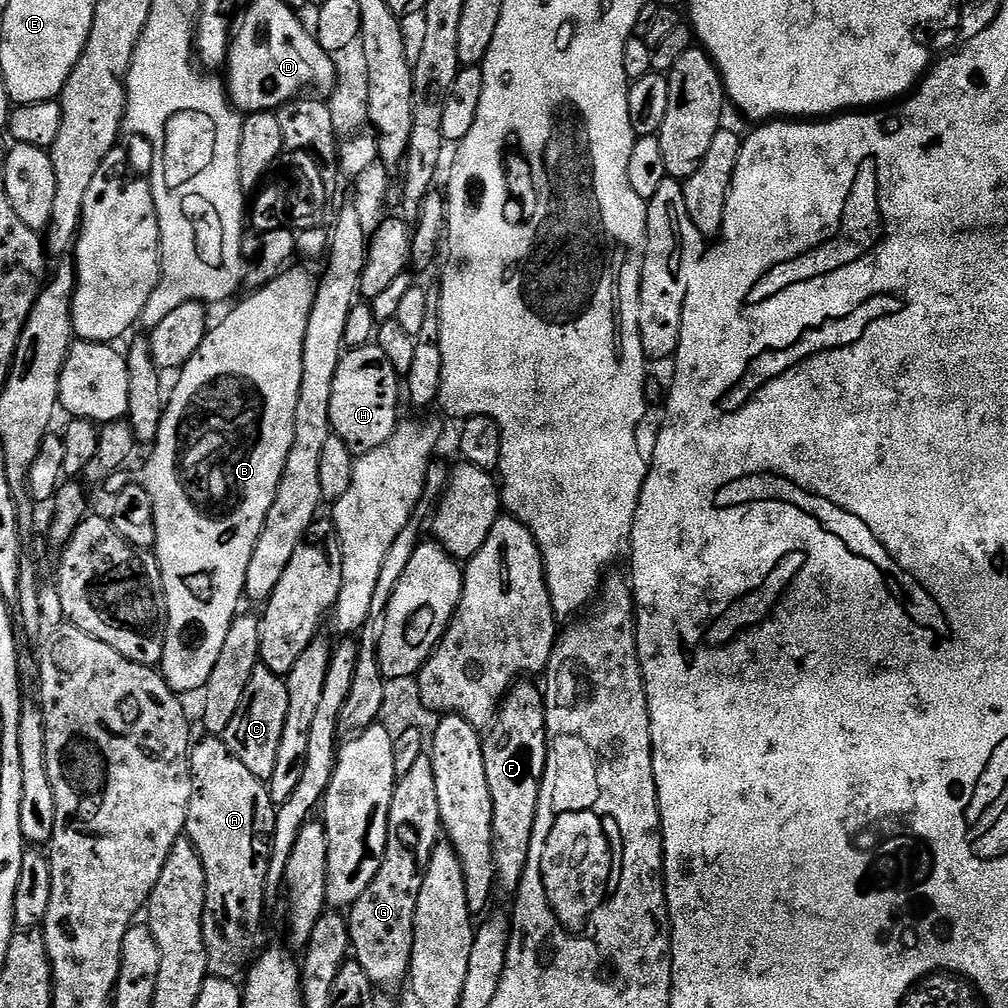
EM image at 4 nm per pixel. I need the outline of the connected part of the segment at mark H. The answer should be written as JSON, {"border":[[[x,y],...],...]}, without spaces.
{"border":[[[373,342],[361,348],[350,348],[345,351],[338,362],[338,374],[334,374],[334,394],[330,394],[330,422],[335,436],[342,438],[346,446],[357,457],[370,450],[378,450],[390,434],[394,434],[400,412],[400,396],[402,400],[402,380],[390,366],[390,358],[382,354],[380,345]]]}

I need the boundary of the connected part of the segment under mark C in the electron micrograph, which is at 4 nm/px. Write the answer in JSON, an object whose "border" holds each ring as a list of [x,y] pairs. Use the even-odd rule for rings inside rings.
{"border":[[[257,664],[254,674],[250,674],[250,682],[246,682],[242,706],[238,706],[238,714],[234,714],[222,737],[230,754],[234,754],[254,778],[267,782],[278,766],[278,746],[282,746],[282,730],[286,730],[286,710],[290,710],[287,679],[274,674],[265,664]]]}

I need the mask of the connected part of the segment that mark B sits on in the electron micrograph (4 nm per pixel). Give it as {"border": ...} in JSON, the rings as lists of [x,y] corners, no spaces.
{"border":[[[289,267],[287,270],[280,273],[278,278],[274,278],[266,286],[255,289],[248,297],[221,322],[220,325],[213,327],[208,335],[204,337],[202,346],[194,354],[194,358],[190,358],[190,362],[186,362],[183,368],[179,369],[176,380],[176,385],[171,385],[170,395],[166,400],[164,409],[164,417],[160,423],[160,429],[156,435],[154,443],[151,445],[152,457],[148,460],[148,465],[144,468],[144,477],[142,483],[146,491],[150,494],[150,502],[154,506],[154,526],[156,527],[156,547],[154,555],[158,563],[160,563],[160,573],[162,574],[162,586],[164,587],[164,597],[166,598],[166,610],[168,611],[168,629],[164,635],[164,659],[162,661],[162,675],[164,681],[171,686],[173,692],[177,694],[185,694],[184,692],[199,693],[206,686],[206,682],[210,678],[210,674],[214,671],[214,666],[218,662],[218,654],[222,654],[222,646],[226,643],[226,633],[229,632],[233,620],[236,619],[241,611],[240,600],[245,599],[244,587],[246,586],[246,566],[250,566],[250,554],[254,554],[254,546],[258,542],[258,534],[262,534],[262,526],[266,522],[266,514],[270,514],[270,506],[274,502],[274,498],[278,494],[278,486],[282,478],[282,470],[286,470],[286,458],[290,454],[290,445],[294,442],[294,422],[296,421],[296,407],[298,406],[298,390],[302,390],[302,346],[306,342],[306,326],[310,322],[310,310],[314,306],[314,298],[316,297],[316,286],[318,280],[314,275],[311,276],[304,268]]]}

